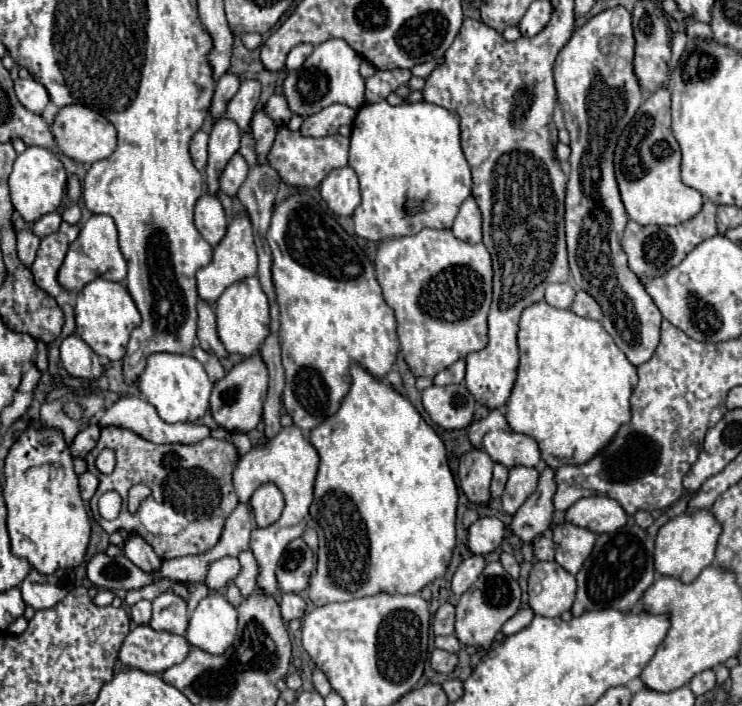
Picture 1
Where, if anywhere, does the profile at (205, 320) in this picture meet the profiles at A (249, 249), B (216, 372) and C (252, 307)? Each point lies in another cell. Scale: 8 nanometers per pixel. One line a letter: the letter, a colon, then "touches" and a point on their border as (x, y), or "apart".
A: touches (206, 300)
B: touches (208, 351)
C: touches (217, 332)

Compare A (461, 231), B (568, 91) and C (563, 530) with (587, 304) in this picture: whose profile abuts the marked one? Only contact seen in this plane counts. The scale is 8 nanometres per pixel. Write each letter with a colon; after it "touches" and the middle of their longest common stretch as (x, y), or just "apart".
A: apart
B: touches (594, 298)
C: apart

